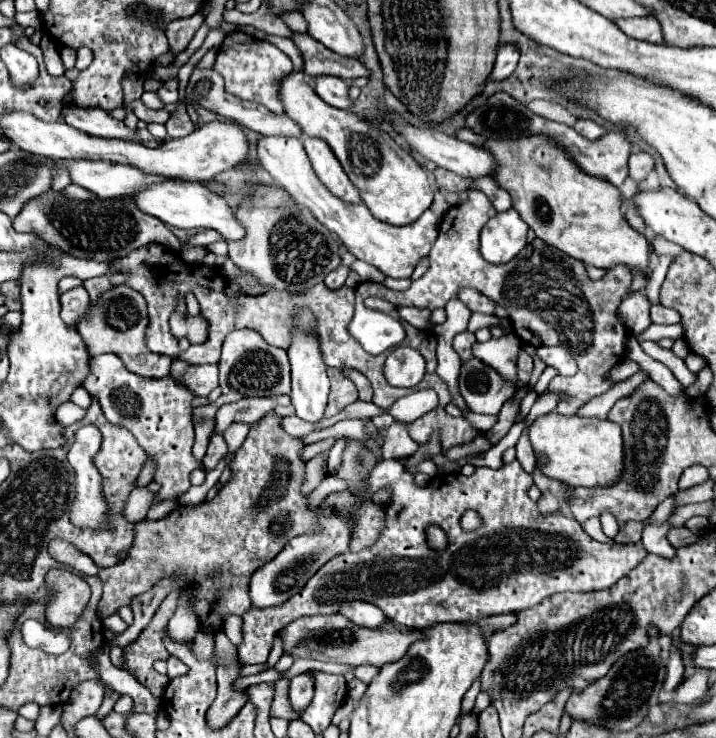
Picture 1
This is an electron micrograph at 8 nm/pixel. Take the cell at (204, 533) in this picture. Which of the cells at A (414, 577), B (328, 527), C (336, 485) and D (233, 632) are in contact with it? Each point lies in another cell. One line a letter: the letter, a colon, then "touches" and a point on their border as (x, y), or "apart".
A: touches (382, 527)
B: touches (300, 535)
C: touches (323, 498)
D: touches (228, 617)

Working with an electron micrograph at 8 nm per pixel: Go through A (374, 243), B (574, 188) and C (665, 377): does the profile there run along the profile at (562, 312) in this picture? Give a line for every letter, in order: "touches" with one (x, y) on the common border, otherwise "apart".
A: touches (437, 237)
B: touches (561, 250)
C: touches (627, 346)

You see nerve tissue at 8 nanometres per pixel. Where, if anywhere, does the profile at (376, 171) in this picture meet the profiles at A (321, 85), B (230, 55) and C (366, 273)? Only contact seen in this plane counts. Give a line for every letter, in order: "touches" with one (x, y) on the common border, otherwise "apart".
A: touches (328, 103)
B: touches (278, 91)
C: apart

